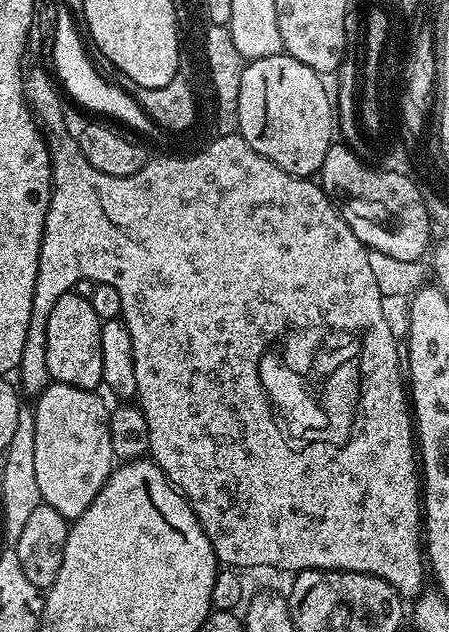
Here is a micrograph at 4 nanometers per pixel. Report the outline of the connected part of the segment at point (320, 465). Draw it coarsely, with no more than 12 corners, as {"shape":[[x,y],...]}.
{"shape":[[241,135],[51,191],[16,376],[112,283],[149,456],[238,571],[418,597],[371,254]]}

